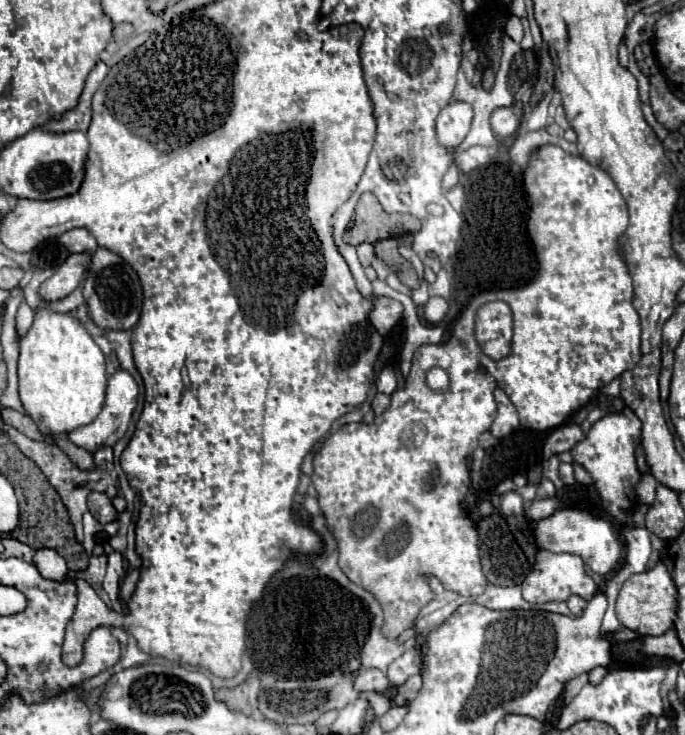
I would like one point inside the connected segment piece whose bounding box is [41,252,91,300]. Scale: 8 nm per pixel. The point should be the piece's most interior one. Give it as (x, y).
(67, 278)

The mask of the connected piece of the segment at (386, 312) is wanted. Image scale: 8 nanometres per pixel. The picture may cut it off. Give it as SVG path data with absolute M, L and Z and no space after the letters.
M373 296L371 302L373 310L369 314L369 320L381 336L387 336L393 330L393 326L403 318L403 304L385 296Z

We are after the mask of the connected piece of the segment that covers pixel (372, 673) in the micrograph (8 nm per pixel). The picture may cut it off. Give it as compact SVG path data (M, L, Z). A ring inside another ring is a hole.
M375 668L361 670L361 674L357 674L355 680L353 680L353 688L357 692L371 692L371 690L385 692L387 686L389 686L387 676L381 670L375 670Z

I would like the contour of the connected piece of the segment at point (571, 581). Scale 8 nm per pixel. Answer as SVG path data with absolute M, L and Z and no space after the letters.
M539 550L535 558L535 566L531 574L521 584L523 598L527 602L551 602L551 600L567 600L577 594L583 600L591 600L595 596L595 582L585 572L585 562L575 554L553 554L547 550Z

